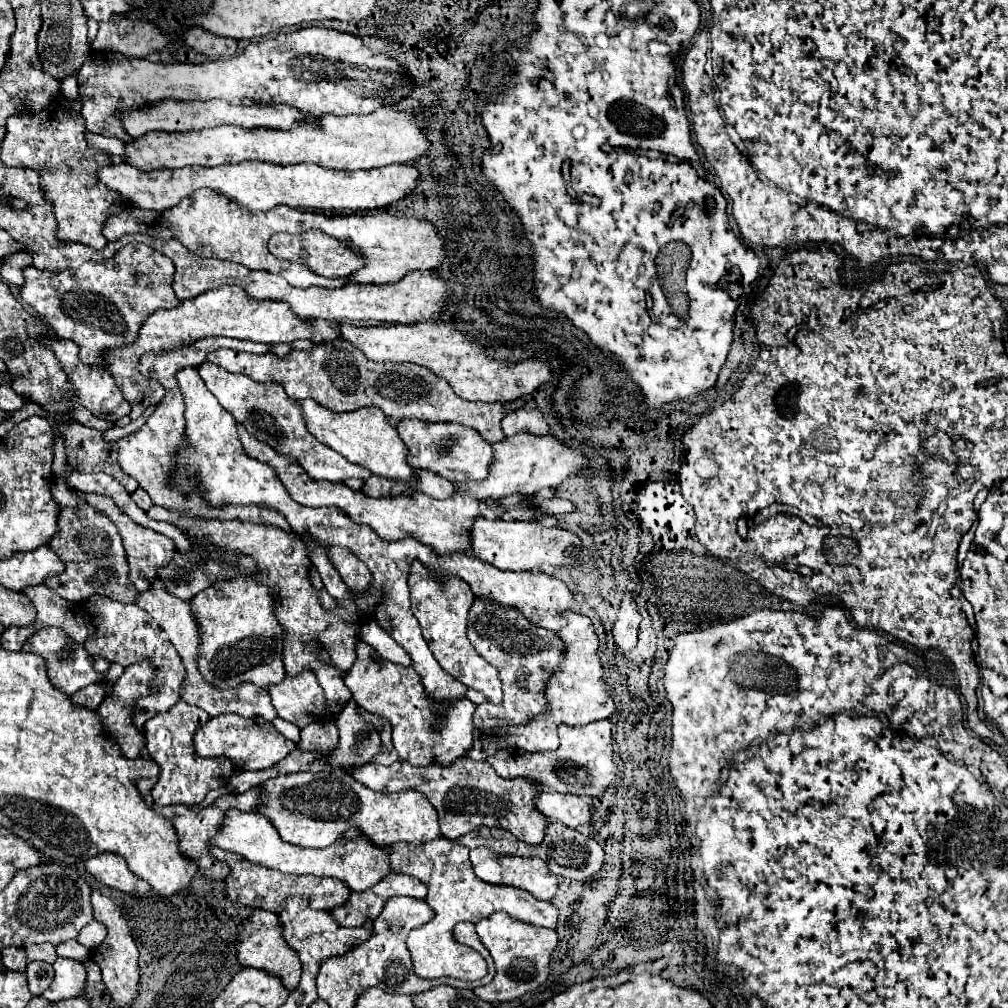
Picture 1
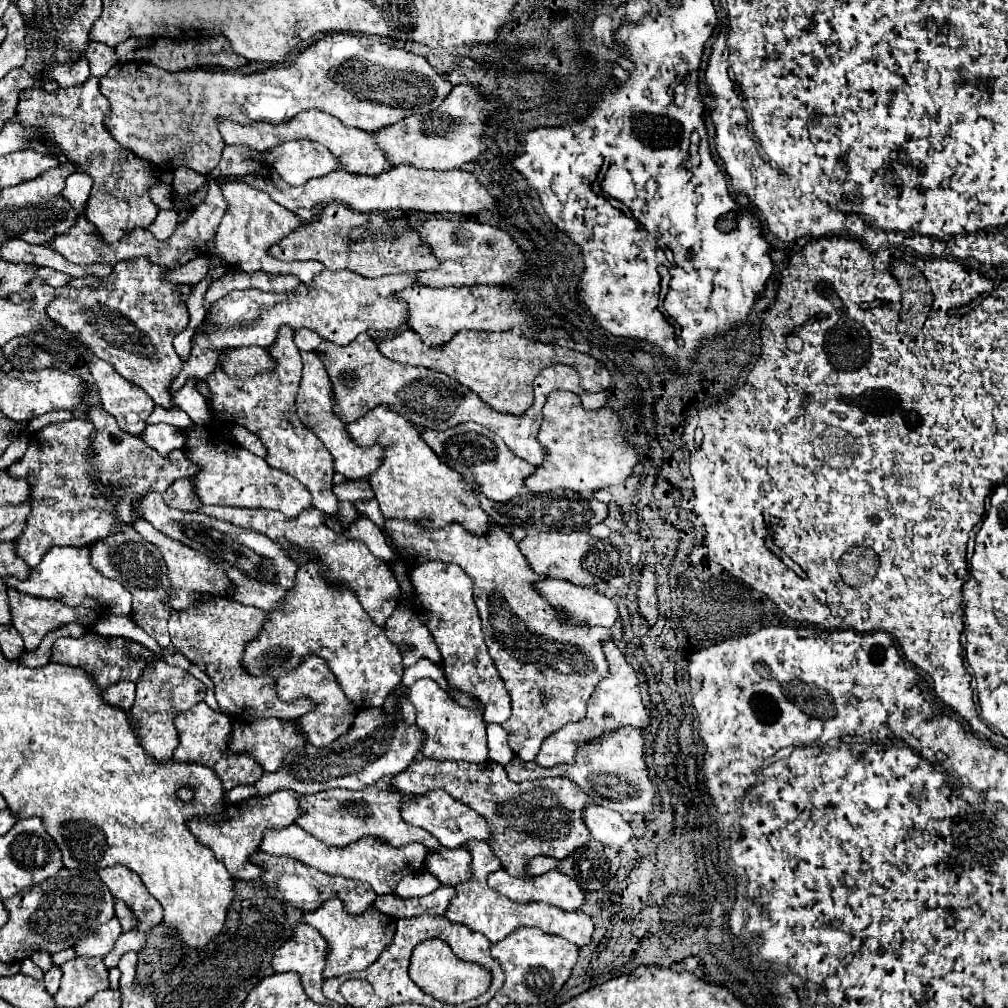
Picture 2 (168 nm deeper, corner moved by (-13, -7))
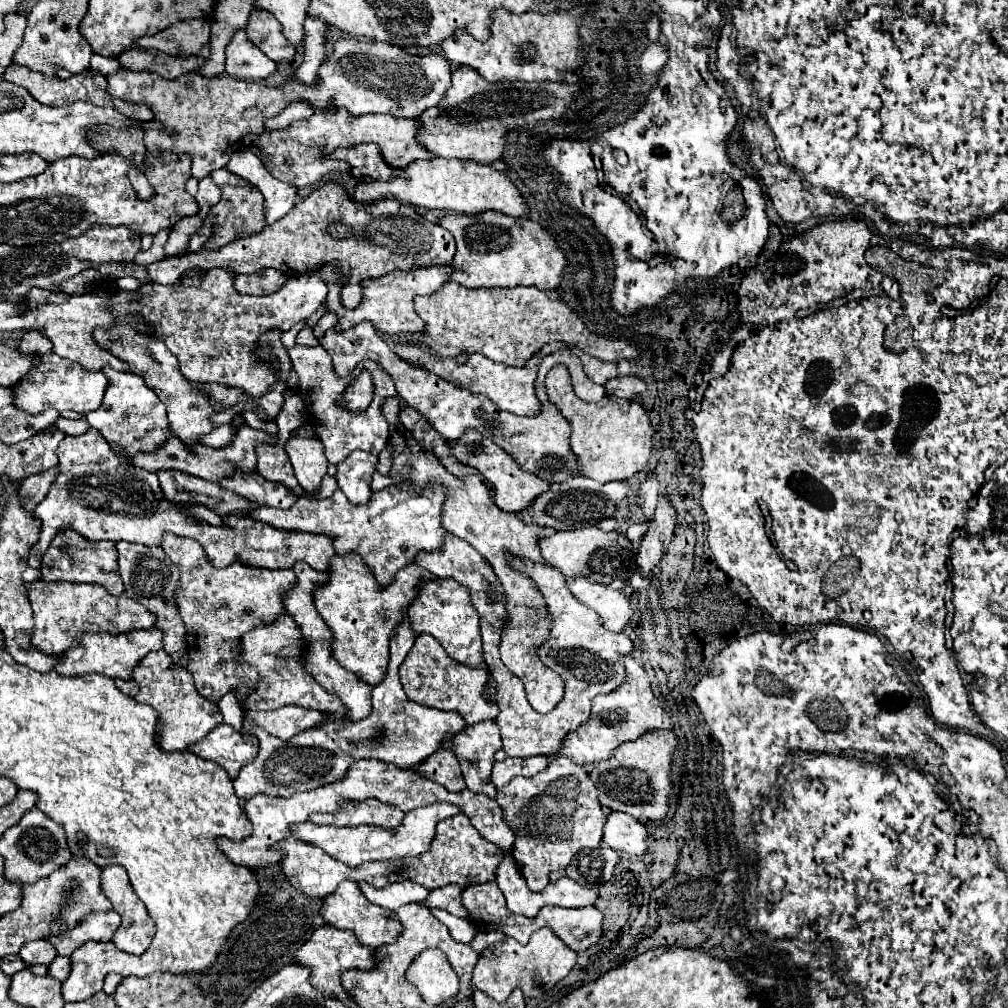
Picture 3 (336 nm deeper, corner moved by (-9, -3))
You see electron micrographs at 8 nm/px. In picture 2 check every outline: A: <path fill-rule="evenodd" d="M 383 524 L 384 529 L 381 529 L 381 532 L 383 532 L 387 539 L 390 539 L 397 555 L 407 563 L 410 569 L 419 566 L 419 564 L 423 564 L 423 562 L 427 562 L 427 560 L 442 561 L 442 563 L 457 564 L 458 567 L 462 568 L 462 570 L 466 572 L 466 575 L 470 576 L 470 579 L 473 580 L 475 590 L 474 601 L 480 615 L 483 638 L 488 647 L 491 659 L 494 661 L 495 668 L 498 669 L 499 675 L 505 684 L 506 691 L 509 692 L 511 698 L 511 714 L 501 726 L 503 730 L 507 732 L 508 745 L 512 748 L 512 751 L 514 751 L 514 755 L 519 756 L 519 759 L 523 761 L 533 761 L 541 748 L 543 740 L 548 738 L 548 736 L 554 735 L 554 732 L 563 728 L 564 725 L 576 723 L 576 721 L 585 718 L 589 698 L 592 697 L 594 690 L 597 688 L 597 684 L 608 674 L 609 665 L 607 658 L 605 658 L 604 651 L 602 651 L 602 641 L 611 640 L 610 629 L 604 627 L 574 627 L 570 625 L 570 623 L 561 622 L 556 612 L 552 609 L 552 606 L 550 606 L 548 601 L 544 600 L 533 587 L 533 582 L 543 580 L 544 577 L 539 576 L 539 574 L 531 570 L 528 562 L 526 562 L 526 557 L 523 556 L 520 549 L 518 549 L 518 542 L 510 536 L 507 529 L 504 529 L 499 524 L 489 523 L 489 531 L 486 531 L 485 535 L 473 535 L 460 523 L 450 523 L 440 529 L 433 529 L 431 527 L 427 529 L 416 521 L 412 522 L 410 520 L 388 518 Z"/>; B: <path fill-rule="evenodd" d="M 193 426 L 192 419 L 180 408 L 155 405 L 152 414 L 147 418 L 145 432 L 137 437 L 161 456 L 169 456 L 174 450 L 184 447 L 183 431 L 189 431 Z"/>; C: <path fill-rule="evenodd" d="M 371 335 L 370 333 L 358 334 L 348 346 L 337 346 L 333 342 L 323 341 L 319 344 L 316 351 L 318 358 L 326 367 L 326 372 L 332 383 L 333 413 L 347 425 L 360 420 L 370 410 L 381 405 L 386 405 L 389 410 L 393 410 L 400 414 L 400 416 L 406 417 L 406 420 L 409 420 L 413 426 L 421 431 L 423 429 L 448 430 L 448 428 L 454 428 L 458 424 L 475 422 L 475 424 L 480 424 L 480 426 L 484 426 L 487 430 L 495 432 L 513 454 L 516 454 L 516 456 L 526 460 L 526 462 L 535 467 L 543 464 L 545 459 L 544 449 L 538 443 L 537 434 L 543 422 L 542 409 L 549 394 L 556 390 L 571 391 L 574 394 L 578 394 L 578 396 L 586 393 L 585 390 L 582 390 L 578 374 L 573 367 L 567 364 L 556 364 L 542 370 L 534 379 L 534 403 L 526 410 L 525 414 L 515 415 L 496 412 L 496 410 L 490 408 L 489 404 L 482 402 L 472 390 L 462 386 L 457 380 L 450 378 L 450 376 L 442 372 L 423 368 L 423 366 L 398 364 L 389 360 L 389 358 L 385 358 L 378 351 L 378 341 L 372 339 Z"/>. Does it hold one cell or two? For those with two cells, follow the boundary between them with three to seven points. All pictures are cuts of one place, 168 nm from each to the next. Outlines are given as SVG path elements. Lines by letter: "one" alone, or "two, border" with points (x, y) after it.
A: one
B: two, border (147, 425), (164, 422), (182, 431)
C: one

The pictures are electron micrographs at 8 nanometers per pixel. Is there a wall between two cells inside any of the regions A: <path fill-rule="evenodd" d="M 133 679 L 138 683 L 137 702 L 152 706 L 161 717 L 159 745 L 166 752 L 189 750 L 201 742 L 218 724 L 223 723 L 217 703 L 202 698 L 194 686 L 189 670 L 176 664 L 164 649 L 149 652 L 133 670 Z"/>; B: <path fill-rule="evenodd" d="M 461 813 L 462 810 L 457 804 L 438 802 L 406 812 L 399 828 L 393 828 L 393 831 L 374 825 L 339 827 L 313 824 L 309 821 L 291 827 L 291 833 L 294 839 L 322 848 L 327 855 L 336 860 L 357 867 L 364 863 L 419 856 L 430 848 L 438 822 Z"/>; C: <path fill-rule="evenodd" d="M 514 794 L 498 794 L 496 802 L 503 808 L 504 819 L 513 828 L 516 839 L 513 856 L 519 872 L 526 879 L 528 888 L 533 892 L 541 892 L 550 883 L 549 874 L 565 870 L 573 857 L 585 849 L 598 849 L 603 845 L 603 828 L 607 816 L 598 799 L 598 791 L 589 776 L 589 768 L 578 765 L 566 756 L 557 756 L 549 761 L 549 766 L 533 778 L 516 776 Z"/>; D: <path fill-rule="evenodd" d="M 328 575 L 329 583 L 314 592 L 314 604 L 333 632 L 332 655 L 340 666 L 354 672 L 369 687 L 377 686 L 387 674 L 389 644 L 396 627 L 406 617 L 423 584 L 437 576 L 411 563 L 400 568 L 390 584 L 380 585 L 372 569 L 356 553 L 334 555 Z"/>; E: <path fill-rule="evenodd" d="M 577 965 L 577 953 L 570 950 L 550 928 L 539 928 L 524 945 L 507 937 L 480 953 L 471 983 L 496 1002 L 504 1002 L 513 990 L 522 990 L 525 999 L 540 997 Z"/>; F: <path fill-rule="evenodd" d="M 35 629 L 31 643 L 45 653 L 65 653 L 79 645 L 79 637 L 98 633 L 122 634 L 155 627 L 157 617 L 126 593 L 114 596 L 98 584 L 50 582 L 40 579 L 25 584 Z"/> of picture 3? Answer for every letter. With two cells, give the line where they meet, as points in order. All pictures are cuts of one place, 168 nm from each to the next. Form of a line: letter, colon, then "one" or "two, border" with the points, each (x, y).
A: one
B: one
C: one
D: one
E: one
F: one

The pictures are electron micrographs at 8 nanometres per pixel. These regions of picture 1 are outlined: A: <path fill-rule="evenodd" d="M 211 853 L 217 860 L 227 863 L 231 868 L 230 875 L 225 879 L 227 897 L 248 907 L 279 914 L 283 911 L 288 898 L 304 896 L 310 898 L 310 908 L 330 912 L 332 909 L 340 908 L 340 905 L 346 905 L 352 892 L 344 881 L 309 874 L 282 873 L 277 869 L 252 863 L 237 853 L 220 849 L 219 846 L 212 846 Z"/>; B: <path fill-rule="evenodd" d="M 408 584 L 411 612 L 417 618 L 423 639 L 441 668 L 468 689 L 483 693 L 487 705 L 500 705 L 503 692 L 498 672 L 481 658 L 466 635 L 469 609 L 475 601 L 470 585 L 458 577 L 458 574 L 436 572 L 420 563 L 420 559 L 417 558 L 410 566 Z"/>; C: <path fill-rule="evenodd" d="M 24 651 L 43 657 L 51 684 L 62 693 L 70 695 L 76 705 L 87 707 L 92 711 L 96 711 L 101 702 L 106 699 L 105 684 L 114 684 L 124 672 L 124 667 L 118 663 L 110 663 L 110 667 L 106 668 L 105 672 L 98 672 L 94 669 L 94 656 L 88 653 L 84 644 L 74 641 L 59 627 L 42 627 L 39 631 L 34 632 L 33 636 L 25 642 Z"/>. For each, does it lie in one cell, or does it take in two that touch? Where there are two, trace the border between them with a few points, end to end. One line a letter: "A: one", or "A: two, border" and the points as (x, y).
A: one
B: one
C: two, border (105, 683), (100, 681), (88, 684), (71, 696)

